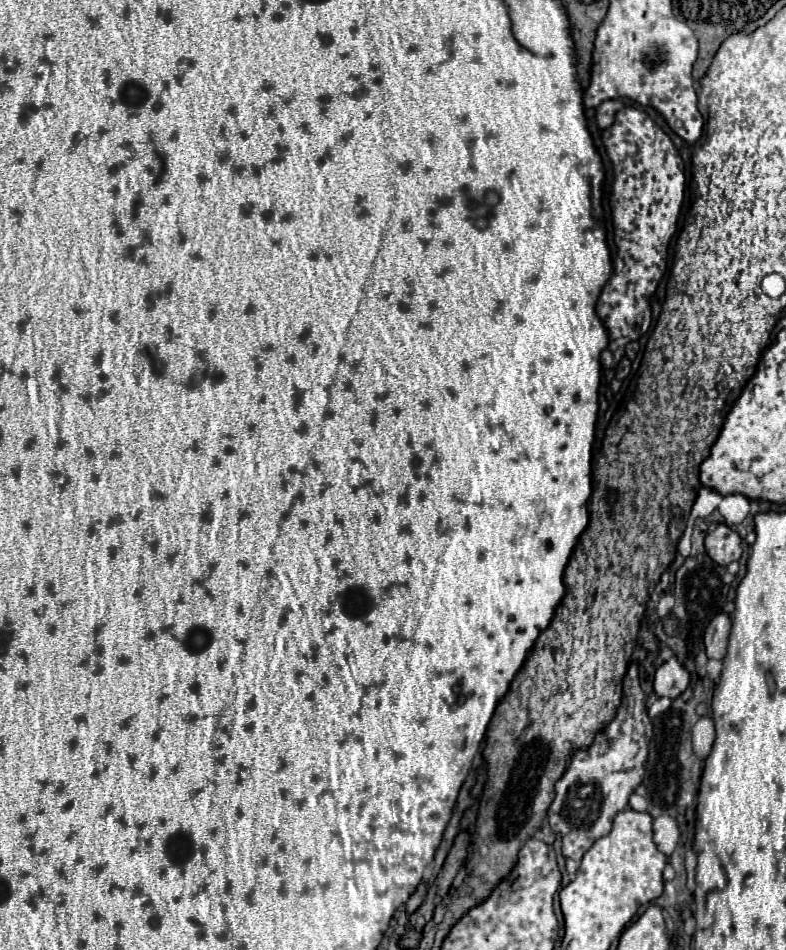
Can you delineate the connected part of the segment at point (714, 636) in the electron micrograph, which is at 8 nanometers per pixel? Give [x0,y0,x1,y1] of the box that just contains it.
[705,614,731,658]

